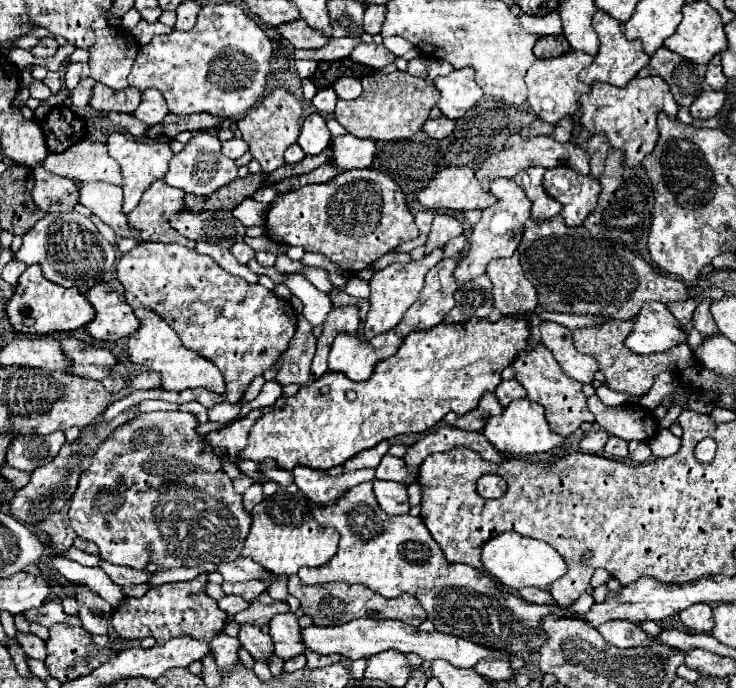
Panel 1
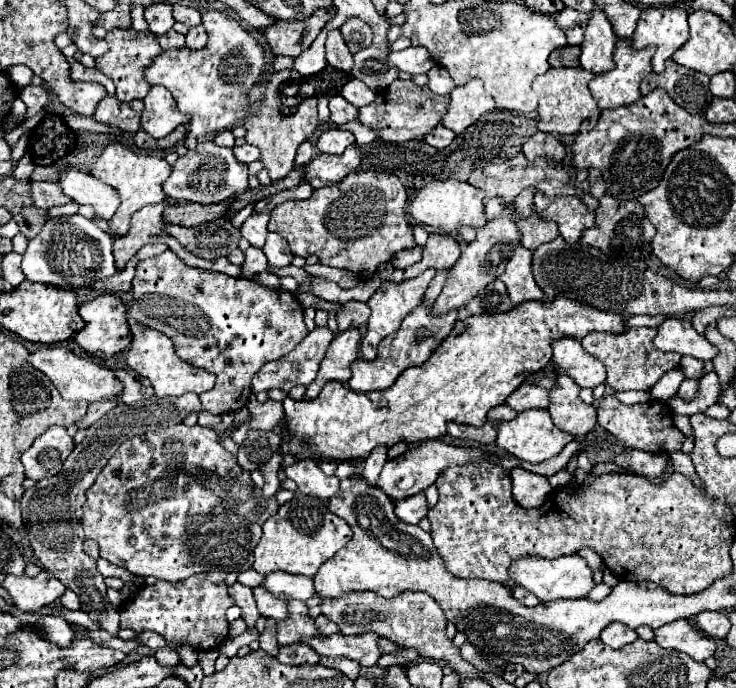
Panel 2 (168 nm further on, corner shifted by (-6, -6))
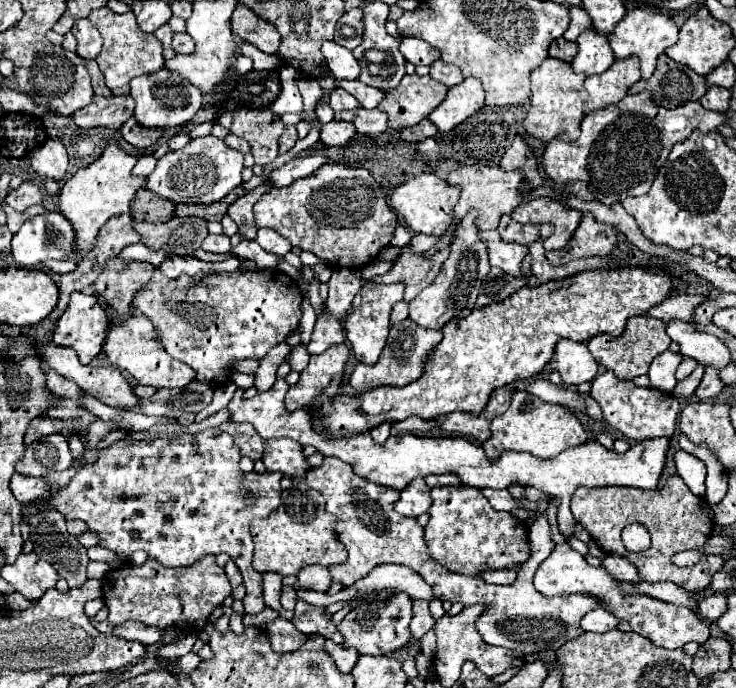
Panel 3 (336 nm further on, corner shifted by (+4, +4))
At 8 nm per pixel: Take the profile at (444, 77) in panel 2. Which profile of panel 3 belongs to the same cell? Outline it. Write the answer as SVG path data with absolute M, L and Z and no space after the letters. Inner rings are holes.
M436 60L432 66L430 66L430 76L442 84L446 84L448 88L450 86L456 86L460 84L464 78L462 78L462 72L460 68L452 66L452 64L446 64L442 60Z

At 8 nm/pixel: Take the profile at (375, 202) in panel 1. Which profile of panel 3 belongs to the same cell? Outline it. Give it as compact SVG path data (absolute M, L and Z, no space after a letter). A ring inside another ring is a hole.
M324 164L312 176L296 180L292 186L284 190L268 190L254 204L254 220L258 228L272 228L284 238L298 246L300 250L312 252L318 258L328 260L332 266L356 266L364 268L370 264L382 248L386 248L392 240L398 218L394 210L386 204L384 190L372 178L372 174L364 168L348 168L342 164Z

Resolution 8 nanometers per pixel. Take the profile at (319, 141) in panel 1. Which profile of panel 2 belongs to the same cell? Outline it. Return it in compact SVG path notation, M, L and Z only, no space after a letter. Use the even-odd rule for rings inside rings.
M340 128L324 130L316 140L316 148L324 154L342 154L344 148L348 148L352 144L354 144L354 136Z

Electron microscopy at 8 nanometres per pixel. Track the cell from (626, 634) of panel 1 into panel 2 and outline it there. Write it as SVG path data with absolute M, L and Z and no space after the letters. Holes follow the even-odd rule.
M610 624L606 626L606 630L602 630L600 640L604 640L604 644L608 644L610 648L622 648L630 642L634 642L638 638L636 630L624 626L624 624Z

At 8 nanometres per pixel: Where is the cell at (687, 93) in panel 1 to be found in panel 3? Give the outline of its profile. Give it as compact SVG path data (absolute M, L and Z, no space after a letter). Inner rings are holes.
M662 54L652 78L638 80L634 86L630 86L628 94L638 94L642 90L652 94L656 106L678 108L684 102L700 100L706 94L706 78Z

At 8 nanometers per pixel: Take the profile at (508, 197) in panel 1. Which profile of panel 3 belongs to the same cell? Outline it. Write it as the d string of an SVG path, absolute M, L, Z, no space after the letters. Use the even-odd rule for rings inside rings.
M466 214L460 220L460 226L456 226L456 238L450 244L450 256L442 264L438 278L426 286L410 304L410 314L408 318L416 322L422 328L432 328L432 330L442 330L442 326L454 318L466 318L474 308L476 308L476 296L478 288L484 280L484 276L490 272L490 262L488 262L488 250L478 238L478 230L474 226L476 214Z

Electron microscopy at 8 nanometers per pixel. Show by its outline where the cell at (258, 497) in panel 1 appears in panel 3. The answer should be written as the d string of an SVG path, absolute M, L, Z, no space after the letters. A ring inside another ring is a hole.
M224 422L220 426L220 430L226 432L226 434L230 434L234 438L234 442L240 448L242 456L252 458L254 462L262 458L264 440L256 434L256 430L252 430L252 426L248 426L248 424L236 424L236 422Z

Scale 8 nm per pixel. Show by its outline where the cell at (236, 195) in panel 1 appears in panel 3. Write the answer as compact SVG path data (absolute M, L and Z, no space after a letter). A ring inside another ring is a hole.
M140 188L130 204L130 216L142 222L166 222L174 216L174 204L148 188Z

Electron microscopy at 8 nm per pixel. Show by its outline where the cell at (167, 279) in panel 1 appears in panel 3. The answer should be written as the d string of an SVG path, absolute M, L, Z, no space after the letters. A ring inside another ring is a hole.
M156 268L156 278L152 278L148 290L136 294L134 308L152 320L166 352L196 370L196 380L224 384L230 378L232 360L262 360L272 346L284 342L298 328L302 318L302 292L290 276L276 268L236 270L236 274L214 274L206 278L180 276L178 280L166 280L160 268Z

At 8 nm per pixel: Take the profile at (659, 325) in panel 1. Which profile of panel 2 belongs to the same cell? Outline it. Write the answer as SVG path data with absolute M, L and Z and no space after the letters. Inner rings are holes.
M666 318L658 326L654 348L662 352L678 352L682 356L694 356L700 360L712 360L716 356L716 348L692 328L688 318Z

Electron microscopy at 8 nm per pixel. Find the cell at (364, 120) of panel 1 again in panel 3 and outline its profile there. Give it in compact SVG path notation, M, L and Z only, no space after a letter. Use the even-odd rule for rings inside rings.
M404 76L396 90L386 92L378 110L388 114L388 122L394 130L416 126L446 98L448 88L430 76Z

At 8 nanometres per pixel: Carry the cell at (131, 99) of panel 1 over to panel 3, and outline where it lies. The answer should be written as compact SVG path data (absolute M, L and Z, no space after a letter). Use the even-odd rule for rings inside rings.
M94 96L92 102L86 108L72 114L72 118L78 130L88 130L96 126L118 130L132 114L134 114L132 96L110 96L110 98Z

